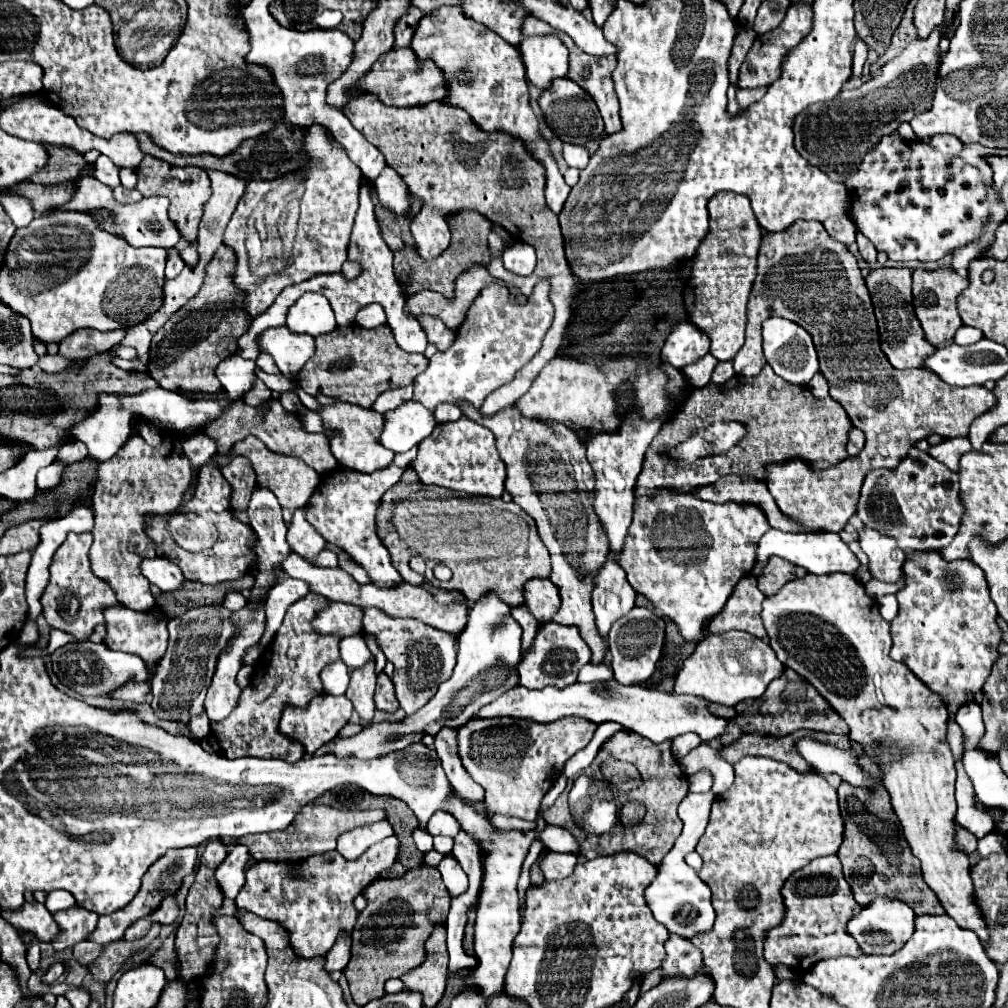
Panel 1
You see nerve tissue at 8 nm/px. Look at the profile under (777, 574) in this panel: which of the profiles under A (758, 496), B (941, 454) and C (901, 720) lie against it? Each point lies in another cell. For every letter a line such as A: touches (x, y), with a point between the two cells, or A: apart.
A: apart
B: apart
C: touches (786, 582)

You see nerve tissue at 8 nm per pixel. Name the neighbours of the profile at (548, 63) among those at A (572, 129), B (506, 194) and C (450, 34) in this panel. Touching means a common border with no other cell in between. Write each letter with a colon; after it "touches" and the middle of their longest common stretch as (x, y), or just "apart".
A: touches (554, 78)
B: apart
C: touches (522, 62)

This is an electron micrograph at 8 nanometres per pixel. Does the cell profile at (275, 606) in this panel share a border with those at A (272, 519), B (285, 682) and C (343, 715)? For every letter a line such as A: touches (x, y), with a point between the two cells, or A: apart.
A: touches (267, 591)
B: touches (283, 619)
C: apart

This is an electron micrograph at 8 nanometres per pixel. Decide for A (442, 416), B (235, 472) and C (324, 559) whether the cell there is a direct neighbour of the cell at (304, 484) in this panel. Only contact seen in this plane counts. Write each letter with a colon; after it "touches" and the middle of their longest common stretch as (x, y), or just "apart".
A: apart
B: touches (250, 464)
C: apart

